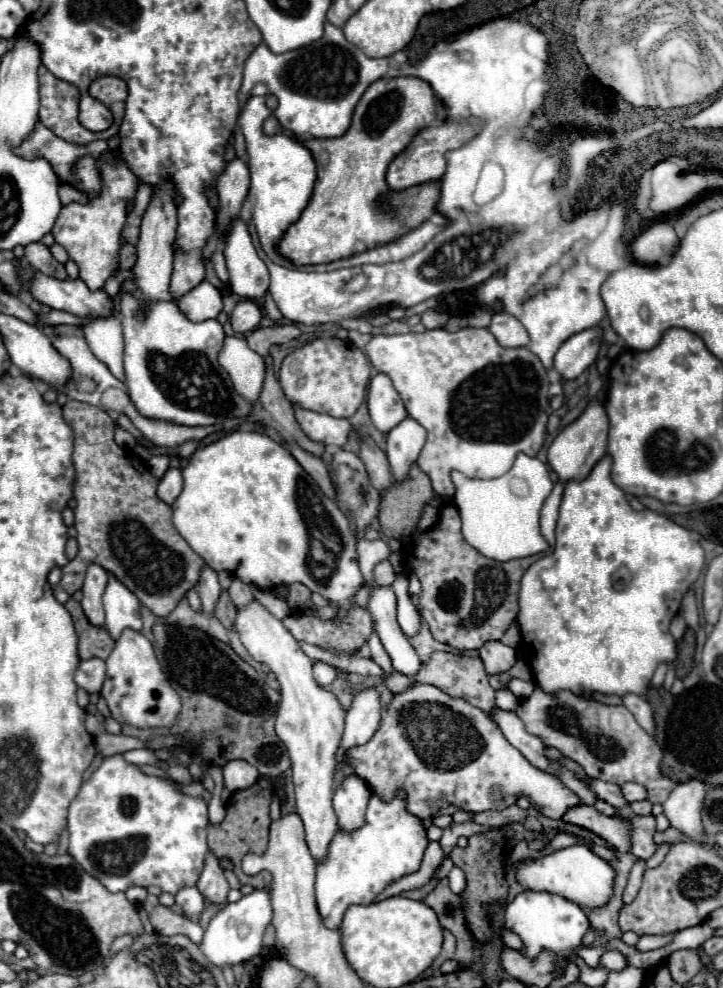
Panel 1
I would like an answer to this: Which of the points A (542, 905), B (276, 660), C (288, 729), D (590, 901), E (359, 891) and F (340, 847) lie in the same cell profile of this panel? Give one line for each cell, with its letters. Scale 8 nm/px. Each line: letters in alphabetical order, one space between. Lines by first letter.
A
B C
D
E F

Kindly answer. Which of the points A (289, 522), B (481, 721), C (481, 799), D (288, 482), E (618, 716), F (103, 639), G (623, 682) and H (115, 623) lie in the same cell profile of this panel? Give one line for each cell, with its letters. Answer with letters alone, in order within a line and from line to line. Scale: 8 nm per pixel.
A D
B C
E
F
G
H

